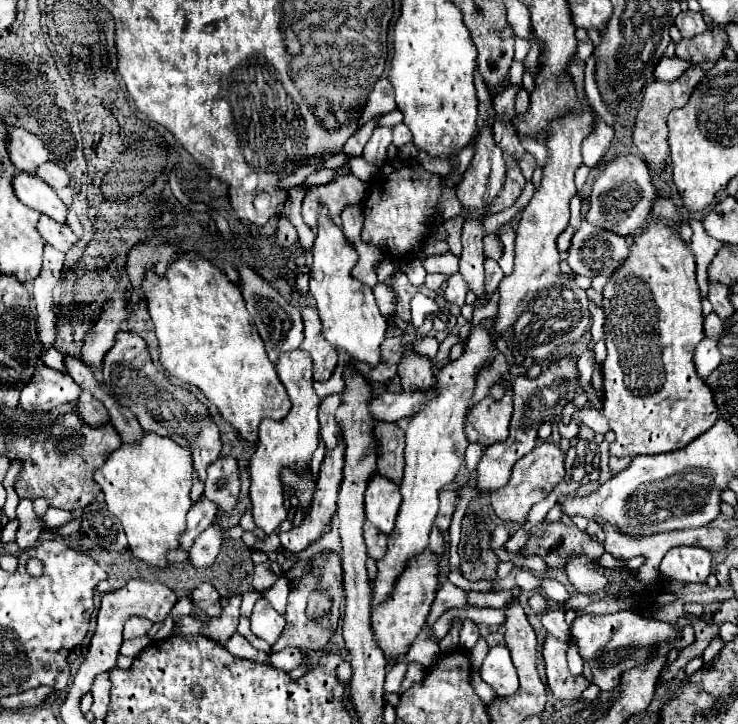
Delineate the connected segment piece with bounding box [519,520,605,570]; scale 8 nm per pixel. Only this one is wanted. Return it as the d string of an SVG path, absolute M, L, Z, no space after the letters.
M541 522L529 532L529 542L519 550L523 556L539 556L549 568L565 570L571 556L585 554L589 560L601 558L605 546L593 540L585 530L565 526L563 522Z

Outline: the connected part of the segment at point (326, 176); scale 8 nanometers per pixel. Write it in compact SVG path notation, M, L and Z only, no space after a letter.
M317 170L317 172L313 172L311 176L307 176L307 180L301 184L301 188L313 188L313 186L323 186L323 184L329 184L329 182L333 182L335 180L335 176L337 176L337 170Z

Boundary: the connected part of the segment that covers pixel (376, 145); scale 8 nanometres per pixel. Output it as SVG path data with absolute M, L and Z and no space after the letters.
M377 126L371 140L367 142L367 146L363 150L363 160L369 164L383 162L389 146L391 146L391 128L389 126Z

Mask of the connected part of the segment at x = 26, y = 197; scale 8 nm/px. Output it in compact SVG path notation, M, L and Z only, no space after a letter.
M17 172L15 180L13 180L13 188L15 188L15 194L19 196L19 200L23 200L23 204L31 206L33 210L37 210L41 214L51 216L59 224L65 224L67 206L53 192L53 188L49 184L45 184L41 178L27 176L25 172Z

